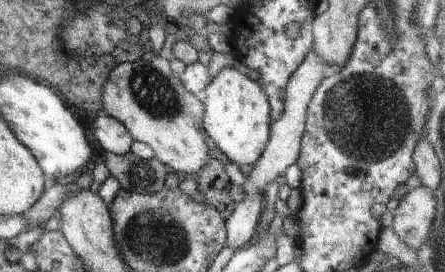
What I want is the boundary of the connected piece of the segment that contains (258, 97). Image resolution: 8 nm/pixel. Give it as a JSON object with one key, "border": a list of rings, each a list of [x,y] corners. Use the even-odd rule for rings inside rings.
{"border":[[[223,68],[205,87],[203,126],[212,142],[230,162],[244,170],[261,158],[270,139],[270,104],[259,82],[235,68]]]}

